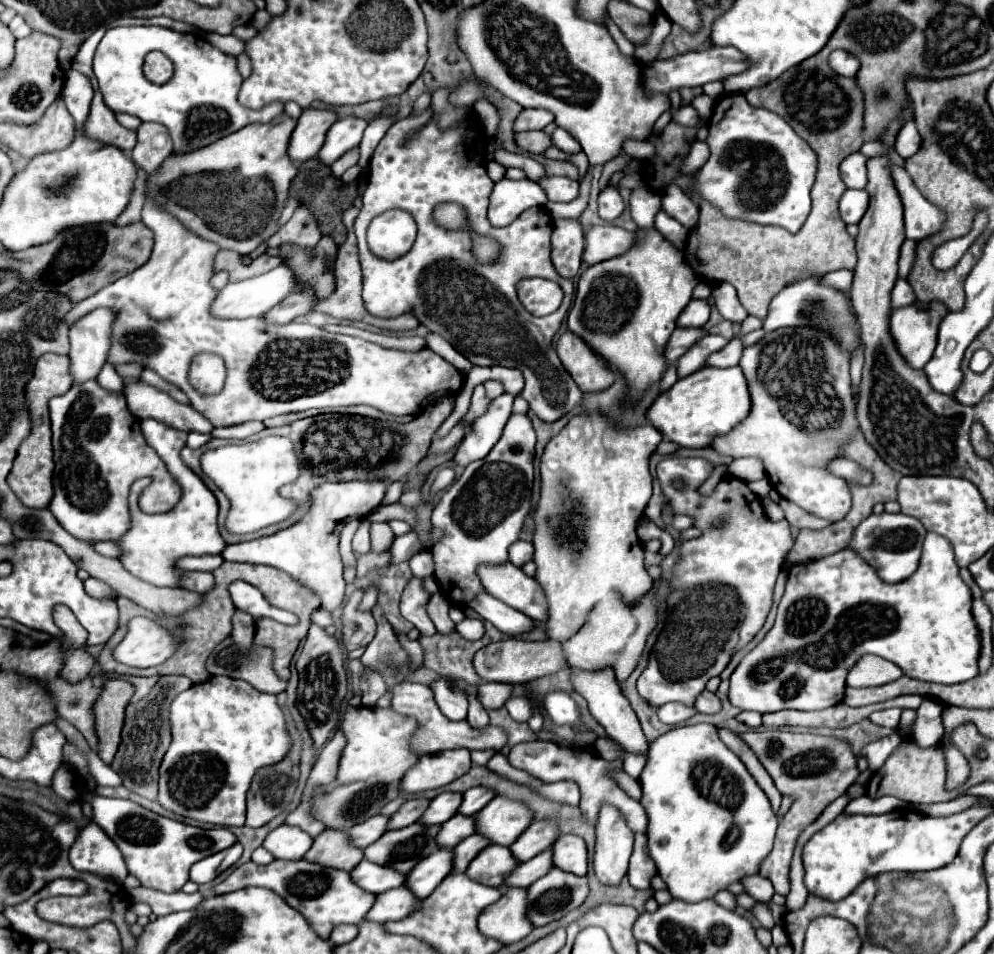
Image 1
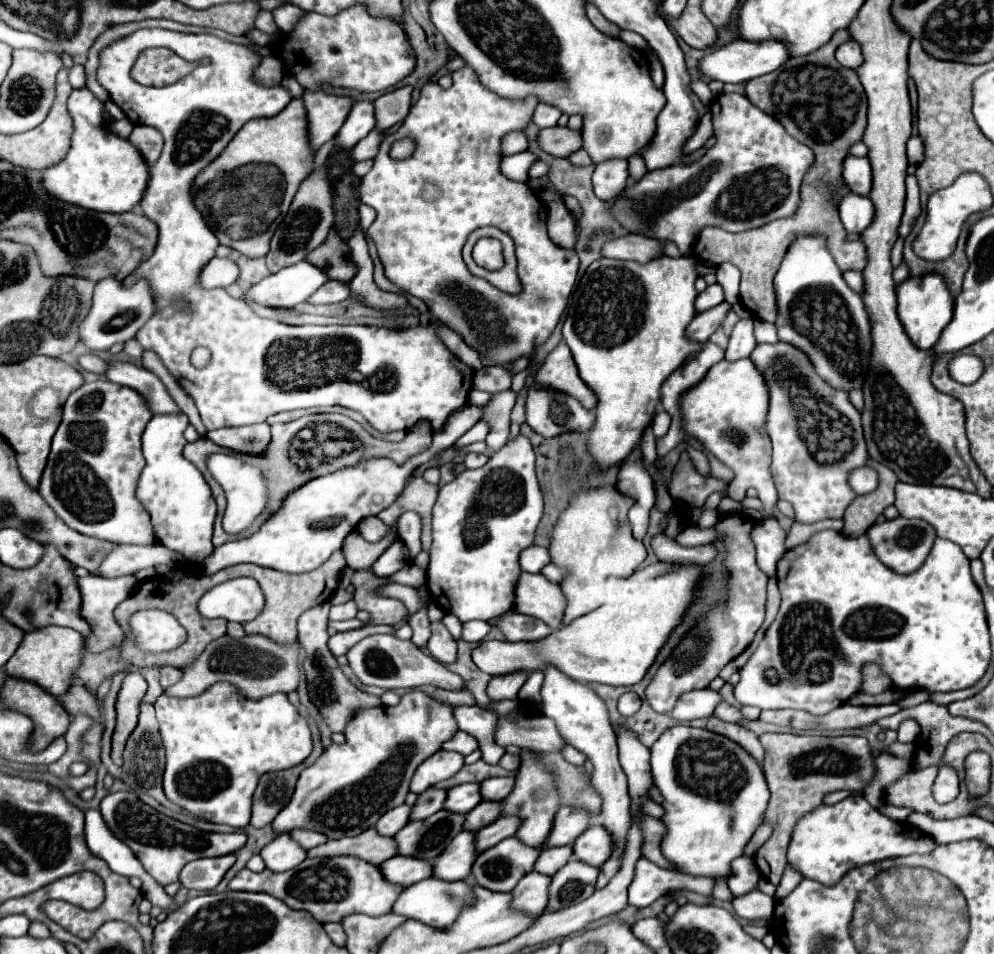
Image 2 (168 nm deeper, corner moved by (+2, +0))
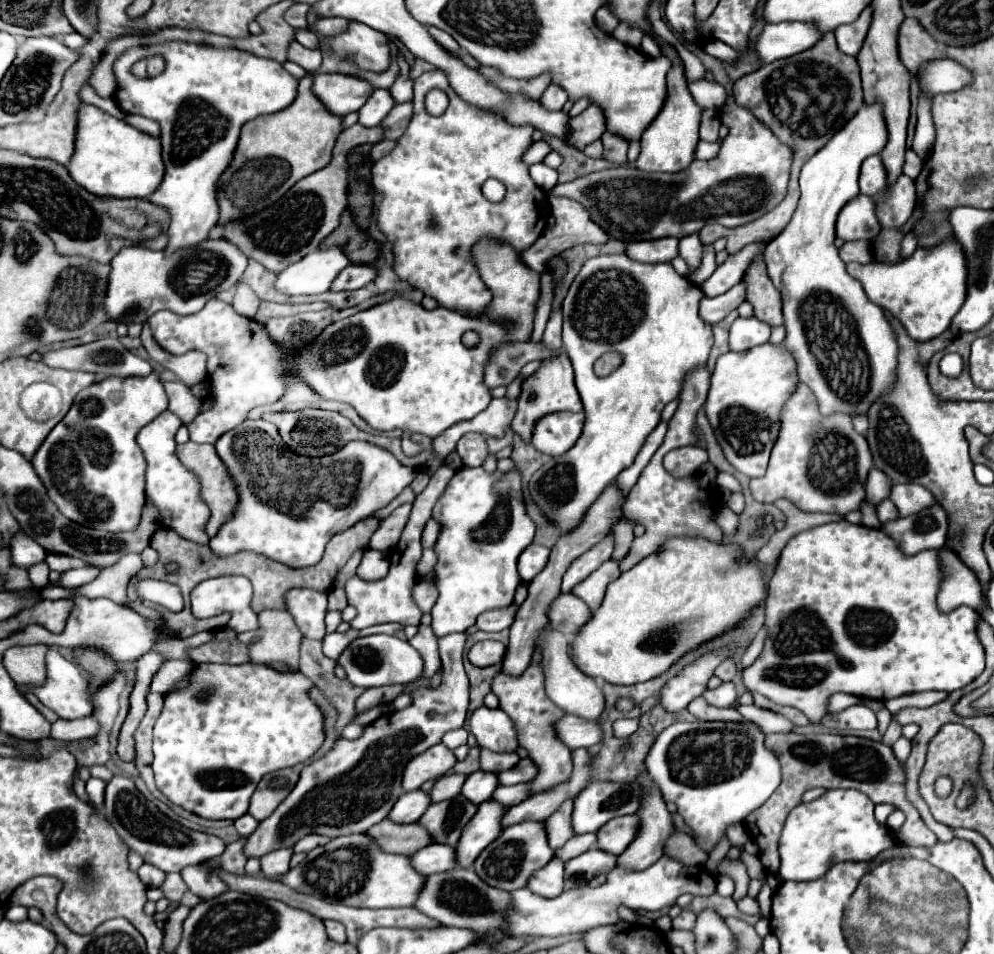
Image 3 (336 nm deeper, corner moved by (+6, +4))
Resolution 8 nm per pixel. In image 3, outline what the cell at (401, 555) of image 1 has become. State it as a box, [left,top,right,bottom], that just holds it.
[356,549,390,581]

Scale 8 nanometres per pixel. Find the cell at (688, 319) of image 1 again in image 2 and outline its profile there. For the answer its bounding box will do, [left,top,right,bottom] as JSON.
[694,283,724,313]

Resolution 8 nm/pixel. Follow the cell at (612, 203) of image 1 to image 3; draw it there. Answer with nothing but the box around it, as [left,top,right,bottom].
[602,131,628,163]

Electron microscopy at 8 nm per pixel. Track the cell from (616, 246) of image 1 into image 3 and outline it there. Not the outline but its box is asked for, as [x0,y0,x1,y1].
[626,237,678,263]

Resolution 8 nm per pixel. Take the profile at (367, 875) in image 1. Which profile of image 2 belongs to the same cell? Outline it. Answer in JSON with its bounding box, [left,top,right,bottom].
[380,857,432,885]

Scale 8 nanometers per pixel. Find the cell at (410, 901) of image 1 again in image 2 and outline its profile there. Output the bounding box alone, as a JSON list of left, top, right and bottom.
[392,877,470,927]

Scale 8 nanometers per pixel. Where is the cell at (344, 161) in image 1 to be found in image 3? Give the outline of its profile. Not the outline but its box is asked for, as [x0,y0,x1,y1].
[382,103,412,139]

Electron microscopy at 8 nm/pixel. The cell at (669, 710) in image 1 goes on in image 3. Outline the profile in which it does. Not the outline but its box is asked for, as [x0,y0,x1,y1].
[702,683,738,707]

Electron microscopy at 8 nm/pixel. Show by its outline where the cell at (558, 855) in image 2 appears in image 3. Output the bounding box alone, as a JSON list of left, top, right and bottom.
[556,833,596,861]

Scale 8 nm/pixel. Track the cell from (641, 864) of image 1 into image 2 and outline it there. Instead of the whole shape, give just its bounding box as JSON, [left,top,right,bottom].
[628,857,714,909]

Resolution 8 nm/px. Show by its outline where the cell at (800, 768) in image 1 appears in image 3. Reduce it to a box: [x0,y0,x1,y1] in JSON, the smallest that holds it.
[746,733,938,873]

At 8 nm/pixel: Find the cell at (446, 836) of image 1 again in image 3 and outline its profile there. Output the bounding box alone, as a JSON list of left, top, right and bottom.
[492,783,532,807]

